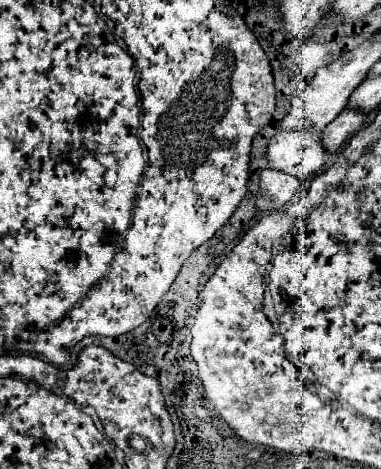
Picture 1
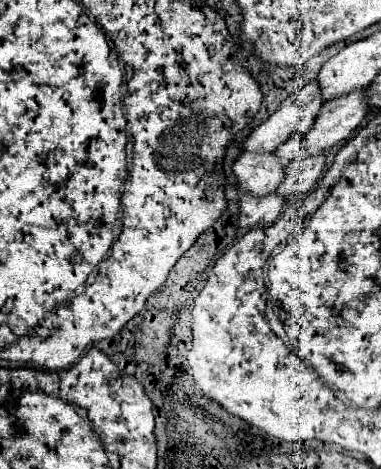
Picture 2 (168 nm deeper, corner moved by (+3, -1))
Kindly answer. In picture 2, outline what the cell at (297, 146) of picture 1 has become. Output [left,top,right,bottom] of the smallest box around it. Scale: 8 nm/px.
[233,154,285,196]

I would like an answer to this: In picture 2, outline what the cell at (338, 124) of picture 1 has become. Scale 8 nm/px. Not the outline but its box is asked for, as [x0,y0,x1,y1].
[277,154,325,196]

